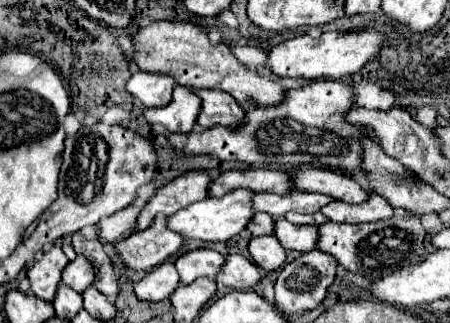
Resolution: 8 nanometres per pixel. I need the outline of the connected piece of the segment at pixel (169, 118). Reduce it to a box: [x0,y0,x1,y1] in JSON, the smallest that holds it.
[143,86,199,132]

